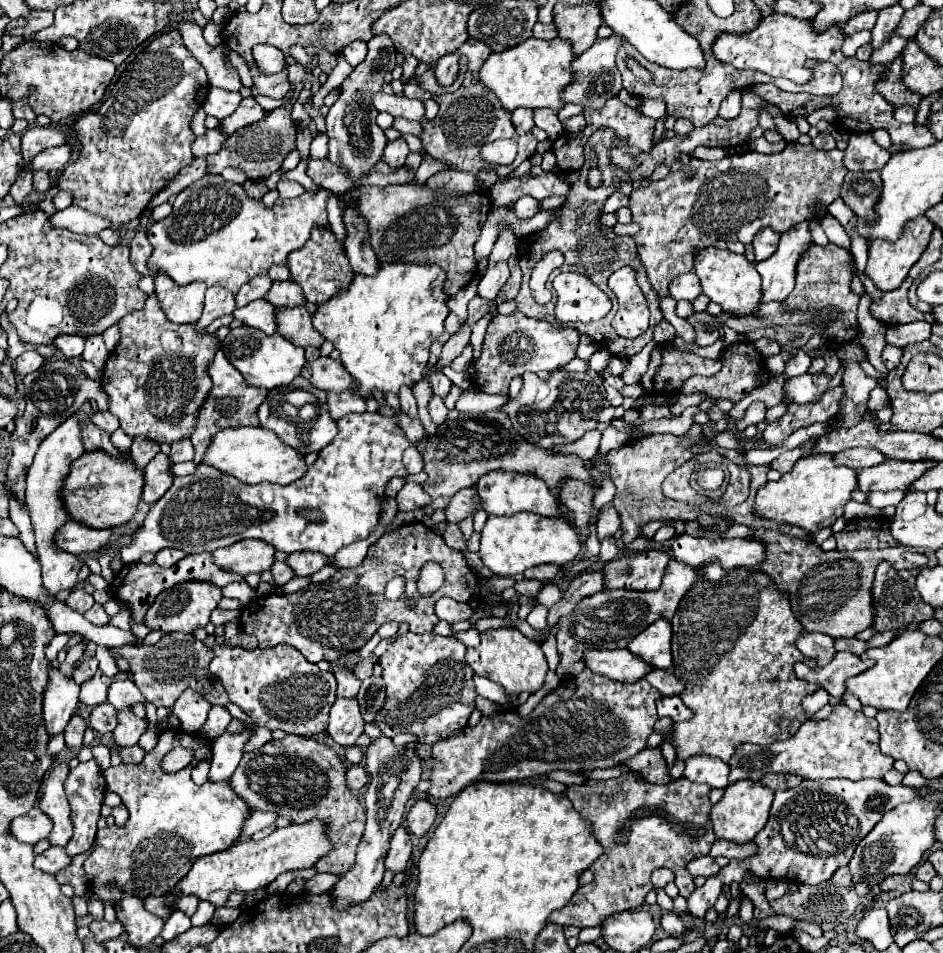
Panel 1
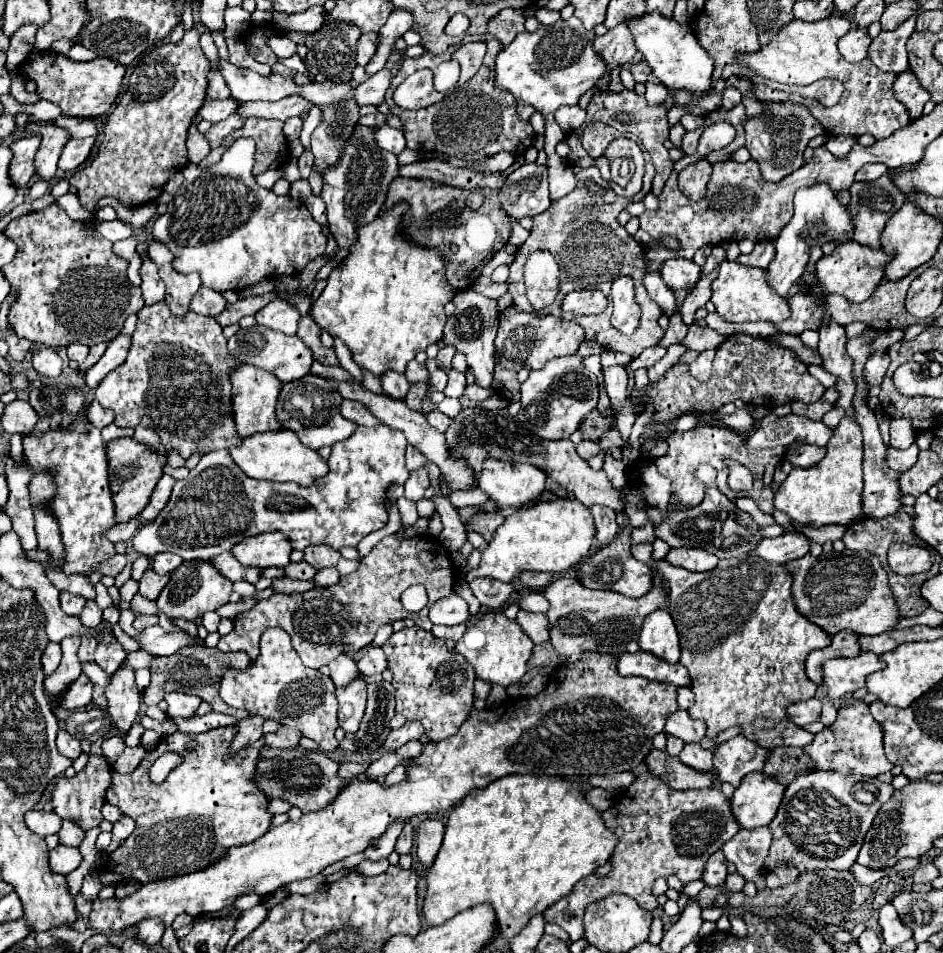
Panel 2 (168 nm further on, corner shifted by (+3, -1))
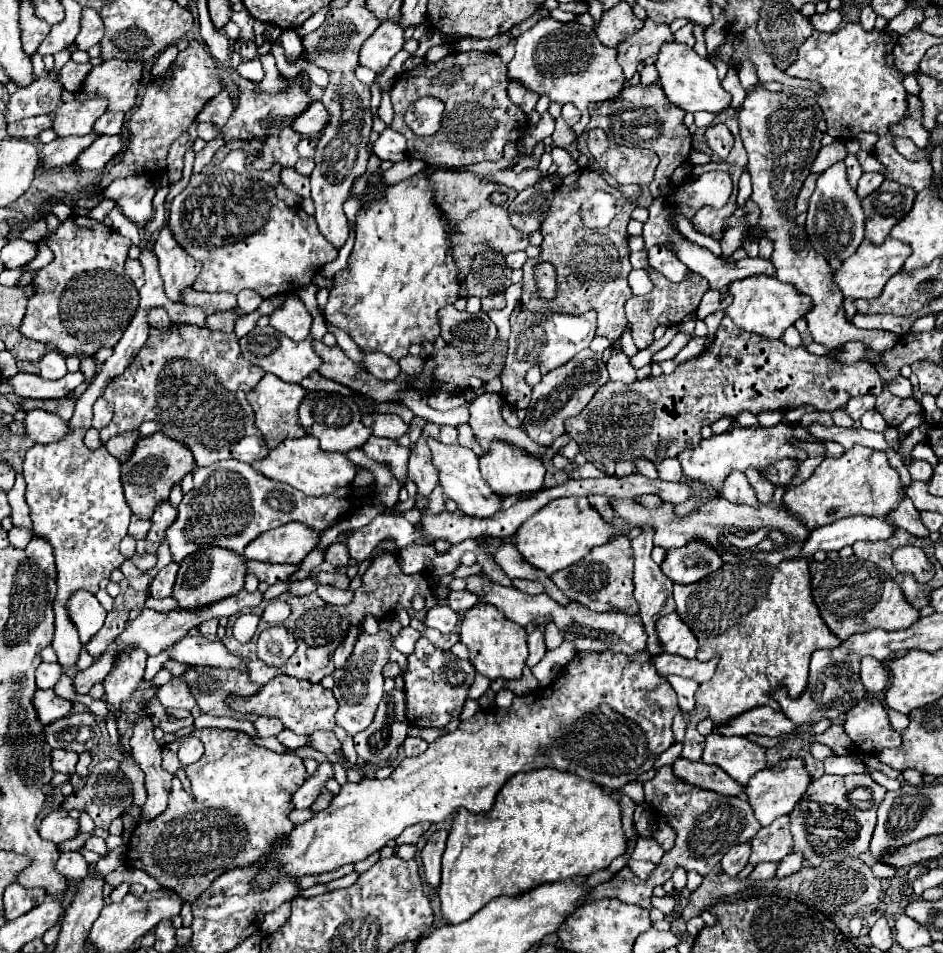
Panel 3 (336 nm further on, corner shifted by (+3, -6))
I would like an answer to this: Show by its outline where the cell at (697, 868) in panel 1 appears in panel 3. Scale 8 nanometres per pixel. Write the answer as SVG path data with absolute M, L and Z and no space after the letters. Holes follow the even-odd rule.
M749 844L733 846L733 848L723 856L723 860L721 860L723 872L729 874L729 876L737 876L737 874L745 868L745 864L747 864L747 860L749 860L749 854L751 854Z

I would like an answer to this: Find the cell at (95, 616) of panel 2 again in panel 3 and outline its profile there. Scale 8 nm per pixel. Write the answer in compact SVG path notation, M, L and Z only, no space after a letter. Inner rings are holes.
M75 592L71 598L69 598L69 614L71 614L71 620L75 622L77 630L79 630L79 638L81 642L89 642L89 638L101 630L103 622L105 622L105 616L107 612L103 610L103 606L97 602L97 598L89 592Z

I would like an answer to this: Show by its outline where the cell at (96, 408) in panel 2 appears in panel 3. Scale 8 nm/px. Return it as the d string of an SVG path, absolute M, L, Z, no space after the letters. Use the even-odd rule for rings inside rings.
M97 398L93 406L93 428L103 430L113 420L113 406L105 398Z

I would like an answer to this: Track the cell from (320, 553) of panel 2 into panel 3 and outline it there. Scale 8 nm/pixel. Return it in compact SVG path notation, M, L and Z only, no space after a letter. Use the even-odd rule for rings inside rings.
M335 542L331 544L327 550L325 550L325 562L341 568L349 562L349 554L347 554L347 546L341 544L341 542Z

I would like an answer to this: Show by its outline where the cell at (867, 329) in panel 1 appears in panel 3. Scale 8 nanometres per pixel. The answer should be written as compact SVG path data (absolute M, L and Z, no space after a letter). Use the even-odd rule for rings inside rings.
M883 180L879 190L861 200L865 212L865 240L871 244L883 244L891 228L905 218L915 200L915 192L893 180Z

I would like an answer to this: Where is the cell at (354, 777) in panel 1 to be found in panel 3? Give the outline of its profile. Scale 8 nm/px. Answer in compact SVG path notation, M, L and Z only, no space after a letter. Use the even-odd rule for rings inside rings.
M407 737L403 743L404 752L407 757L418 756L423 753L423 750L429 746L427 742L423 742L421 738Z

